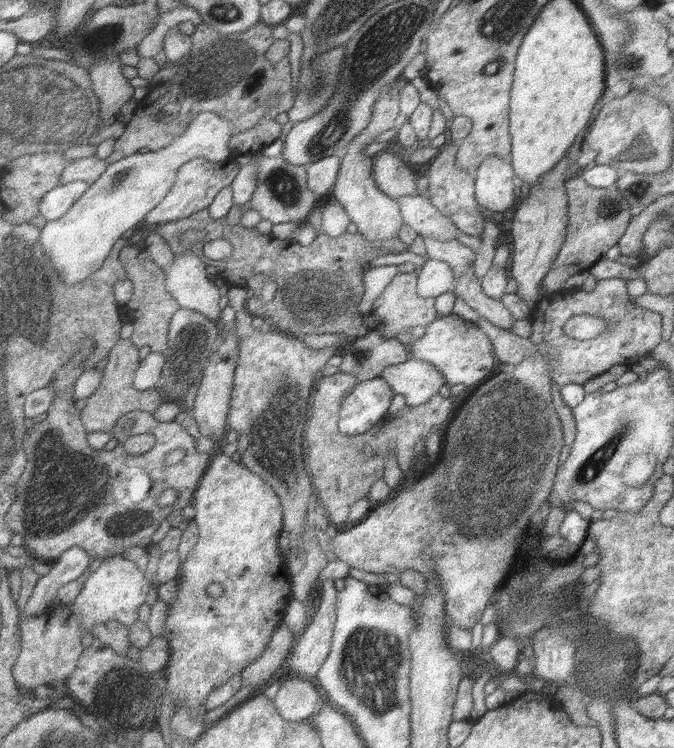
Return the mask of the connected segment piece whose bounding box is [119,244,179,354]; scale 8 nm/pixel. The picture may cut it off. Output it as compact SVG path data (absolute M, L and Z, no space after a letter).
M127 244L119 252L119 266L121 266L123 274L127 278L131 278L131 282L133 282L131 300L127 300L127 304L121 306L121 308L125 308L125 314L131 318L129 322L133 324L131 342L135 344L137 350L143 348L143 346L149 346L151 352L165 354L165 350L167 350L167 336L169 336L169 324L171 324L173 314L179 310L179 304L175 304L175 300L165 292L163 268L159 268L149 258L147 250L141 250L141 248L131 246L131 244Z

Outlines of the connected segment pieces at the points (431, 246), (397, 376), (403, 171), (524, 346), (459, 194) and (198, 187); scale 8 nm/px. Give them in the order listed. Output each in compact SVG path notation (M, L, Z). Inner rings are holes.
M417 234L417 238L421 238L423 246L425 246L425 252L427 252L427 258L431 260L441 260L445 262L451 270L453 270L453 276L455 280L467 272L467 268L475 262L475 252L467 246L463 246L461 242L457 240L447 240L447 242L439 242L439 240L433 240L433 238L423 238L421 234Z
M415 358L403 364L381 368L381 378L395 394L403 394L405 404L411 408L427 404L439 394L439 388L445 386L445 378L435 366Z
M391 146L381 148L379 154L373 156L373 178L377 188L391 198L417 194L413 172L401 160L401 156L391 154L389 148Z
M479 318L475 324L489 336L495 358L501 364L519 366L525 360L525 356L535 354L535 344L531 342L531 338L521 338L507 328L499 328L499 326L487 322L485 318Z
M457 142L445 144L439 154L433 158L433 162L429 164L427 170L427 178L429 178L429 202L435 206L435 210L447 220L451 222L459 232L469 234L473 238L479 238L485 230L485 220L477 210L477 198L475 198L475 178L471 170L465 170L461 166L457 166Z
M235 154L223 162L209 162L205 158L195 158L195 160L185 162L179 168L177 180L171 186L171 190L167 192L167 196L145 216L145 224L159 224L159 222L173 224L195 212L205 212L209 208L209 204L213 202L213 198L235 180L239 170L241 170L241 164L235 160Z

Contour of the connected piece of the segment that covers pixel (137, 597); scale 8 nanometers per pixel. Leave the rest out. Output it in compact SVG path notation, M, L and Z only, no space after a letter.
M123 554L103 558L99 568L91 572L71 606L49 606L41 616L27 616L25 622L21 622L21 652L13 664L13 678L17 688L27 694L41 684L55 688L57 684L61 684L61 680L67 680L75 672L77 660L83 652L79 644L79 628L85 628L89 632L95 624L107 620L121 622L123 626L133 626L137 622L137 608L145 604L145 594L147 578L131 560L125 560Z

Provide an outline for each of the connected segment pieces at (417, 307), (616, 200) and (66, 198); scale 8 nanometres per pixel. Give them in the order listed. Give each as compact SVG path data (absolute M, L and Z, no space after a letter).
M419 270L411 272L411 274L397 274L387 286L385 290L375 298L373 306L371 306L371 314L369 314L369 324L381 324L383 332L381 338L395 338L397 334L411 334L415 326L427 328L429 324L433 324L439 314L435 310L435 300L433 298L421 298L417 296L417 278L419 278Z
M573 176L565 182L567 190L567 236L557 252L557 258L553 260L551 270L543 278L543 290L545 294L555 294L561 290L561 286L583 272L587 268L593 268L599 260L603 260L603 254L617 246L621 236L625 234L629 222L631 222L631 206L625 200L625 196L613 186L613 188L593 188L583 178Z
M73 180L69 184L63 184L59 188L53 188L45 192L41 204L39 204L39 216L45 220L59 220L65 216L69 208L73 208L73 202L81 198L89 190L89 182Z

